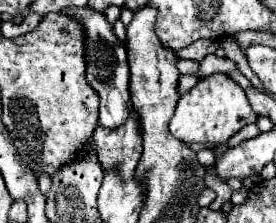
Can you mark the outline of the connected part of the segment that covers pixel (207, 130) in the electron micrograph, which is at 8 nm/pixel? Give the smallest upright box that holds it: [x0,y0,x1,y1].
[170,73,258,143]

